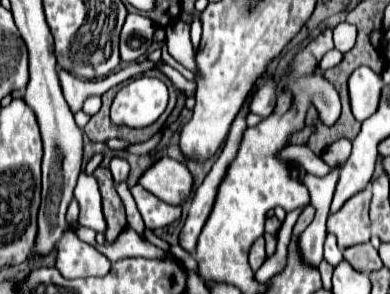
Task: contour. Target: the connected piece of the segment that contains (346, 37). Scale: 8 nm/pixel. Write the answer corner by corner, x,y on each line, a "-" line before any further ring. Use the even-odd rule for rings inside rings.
338,24
334,28
334,44
336,44
336,50
340,50
342,54
352,50
354,44
356,44
356,26
352,24

